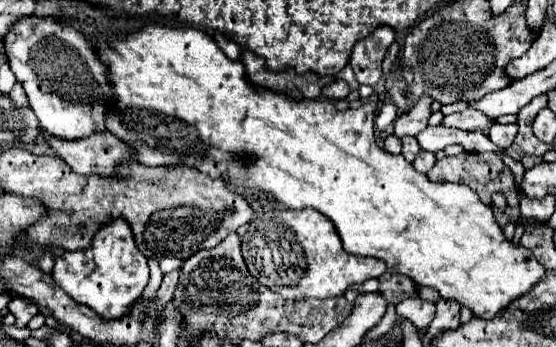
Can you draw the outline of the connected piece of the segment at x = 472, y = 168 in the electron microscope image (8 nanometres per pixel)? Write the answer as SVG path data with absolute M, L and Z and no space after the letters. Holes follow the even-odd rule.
M461 152L459 156L445 156L441 160L437 160L437 164L427 172L431 182L457 182L457 184L465 184L471 190L475 190L479 194L479 198L493 208L493 214L499 222L499 226L503 228L509 222L517 222L517 210L519 210L519 200L517 200L517 190L515 190L515 182L513 182L513 172L501 162L501 158L497 154L475 154L475 152ZM493 192L503 192L503 196L507 198L507 208L501 210L491 202L491 194Z

